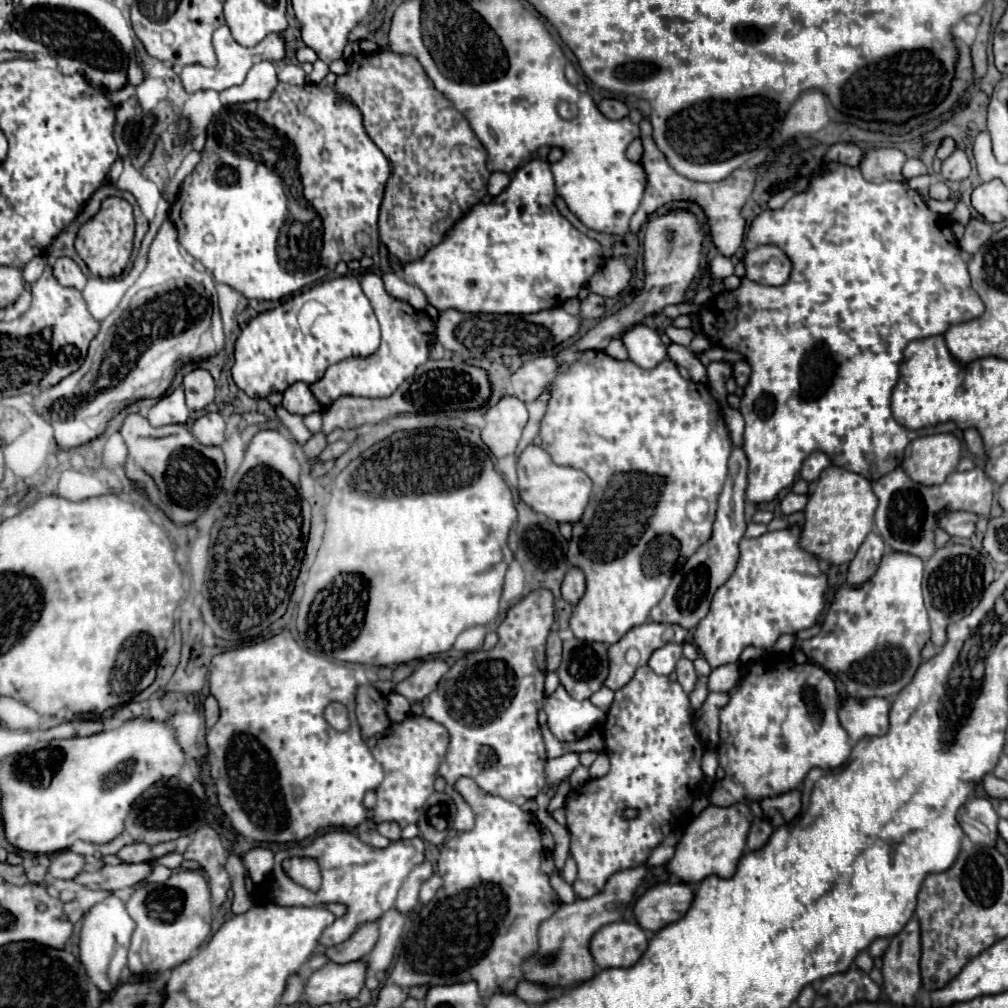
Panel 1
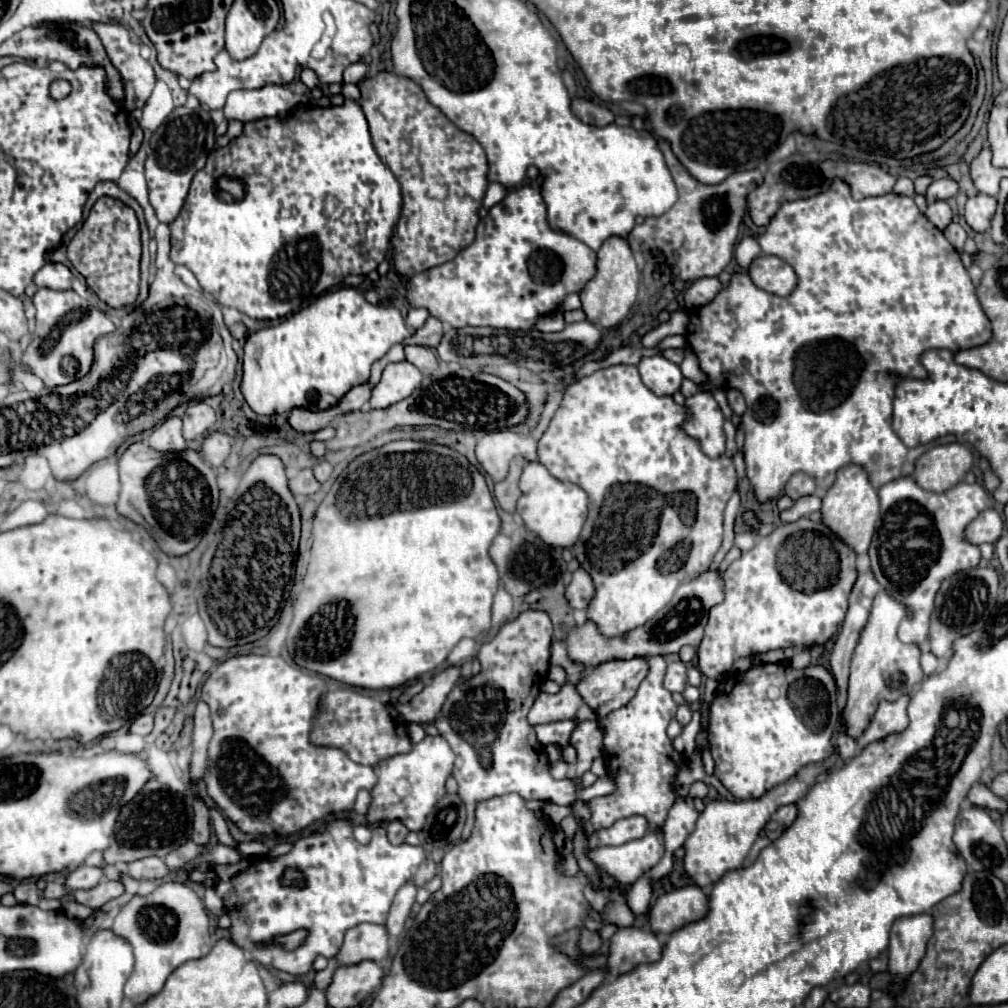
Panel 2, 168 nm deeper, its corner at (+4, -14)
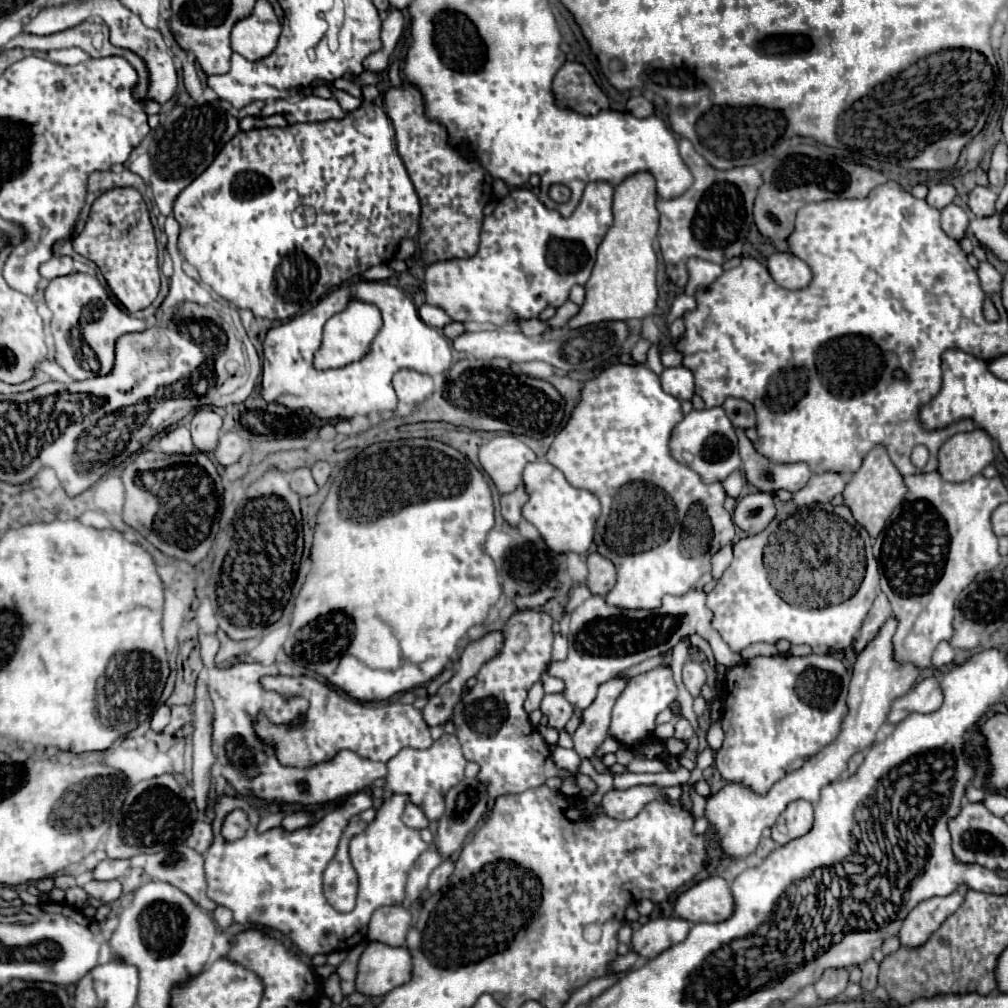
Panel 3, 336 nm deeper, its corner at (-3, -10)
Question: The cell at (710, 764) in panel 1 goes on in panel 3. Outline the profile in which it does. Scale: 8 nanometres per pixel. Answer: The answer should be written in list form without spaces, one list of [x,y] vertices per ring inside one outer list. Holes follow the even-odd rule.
[[[717,719],[717,721],[713,721],[713,723],[711,723],[711,729],[709,729],[709,733],[707,733],[707,741],[709,741],[709,747],[711,747],[713,751],[717,751],[717,749],[721,747],[721,743],[723,743],[721,719]]]

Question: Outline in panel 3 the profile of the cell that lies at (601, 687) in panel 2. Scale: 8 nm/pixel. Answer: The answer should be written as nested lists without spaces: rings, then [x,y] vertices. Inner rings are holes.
[[[611,679],[603,683],[597,691],[597,699],[583,711],[581,723],[573,733],[575,751],[581,757],[585,759],[595,757],[597,747],[609,737],[611,709],[619,693],[625,689],[625,685],[627,685],[627,679]]]

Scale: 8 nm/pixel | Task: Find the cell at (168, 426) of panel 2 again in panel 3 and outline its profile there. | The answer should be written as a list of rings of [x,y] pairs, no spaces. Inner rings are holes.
[[[175,427],[175,429],[171,429],[169,433],[165,433],[161,437],[159,445],[161,445],[161,451],[167,453],[167,455],[173,455],[173,453],[191,455],[191,451],[195,451],[187,427]]]

